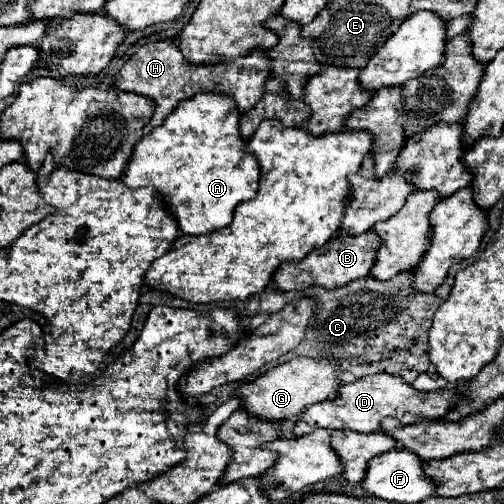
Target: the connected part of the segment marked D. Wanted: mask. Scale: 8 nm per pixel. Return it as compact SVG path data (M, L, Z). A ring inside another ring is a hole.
M374 374L374 376L362 376L356 382L342 384L338 390L338 396L334 400L326 400L322 404L312 404L302 412L302 416L296 420L294 436L298 434L298 426L308 424L316 428L346 428L354 432L376 432L380 428L382 418L394 416L402 424L412 424L420 418L442 418L452 404L458 400L458 394L454 388L436 390L436 392L420 392L414 390L410 384L400 380L400 376L390 374Z

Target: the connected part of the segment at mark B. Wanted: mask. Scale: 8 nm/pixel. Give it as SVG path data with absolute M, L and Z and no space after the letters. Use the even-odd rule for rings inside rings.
M364 232L360 236L342 236L336 240L330 240L322 248L310 252L306 260L302 262L286 262L280 264L278 270L272 276L272 282L282 292L294 292L308 286L324 286L324 288L340 288L342 284L348 284L350 280L358 280L362 276L368 276L370 268L374 266L376 252L378 252L378 236L372 232Z

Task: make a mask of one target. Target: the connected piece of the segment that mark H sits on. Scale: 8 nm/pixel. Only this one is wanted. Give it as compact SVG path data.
M162 40L162 42L148 42L140 46L116 74L114 86L118 90L136 92L152 98L156 104L156 110L154 110L152 122L148 122L148 128L156 128L178 106L178 102L192 98L200 90L232 96L236 106L240 108L240 114L244 114L260 100L264 92L264 82L268 76L270 76L270 60L264 54L264 50L254 50L244 58L234 58L224 64L194 66L184 60L180 48L172 40Z

